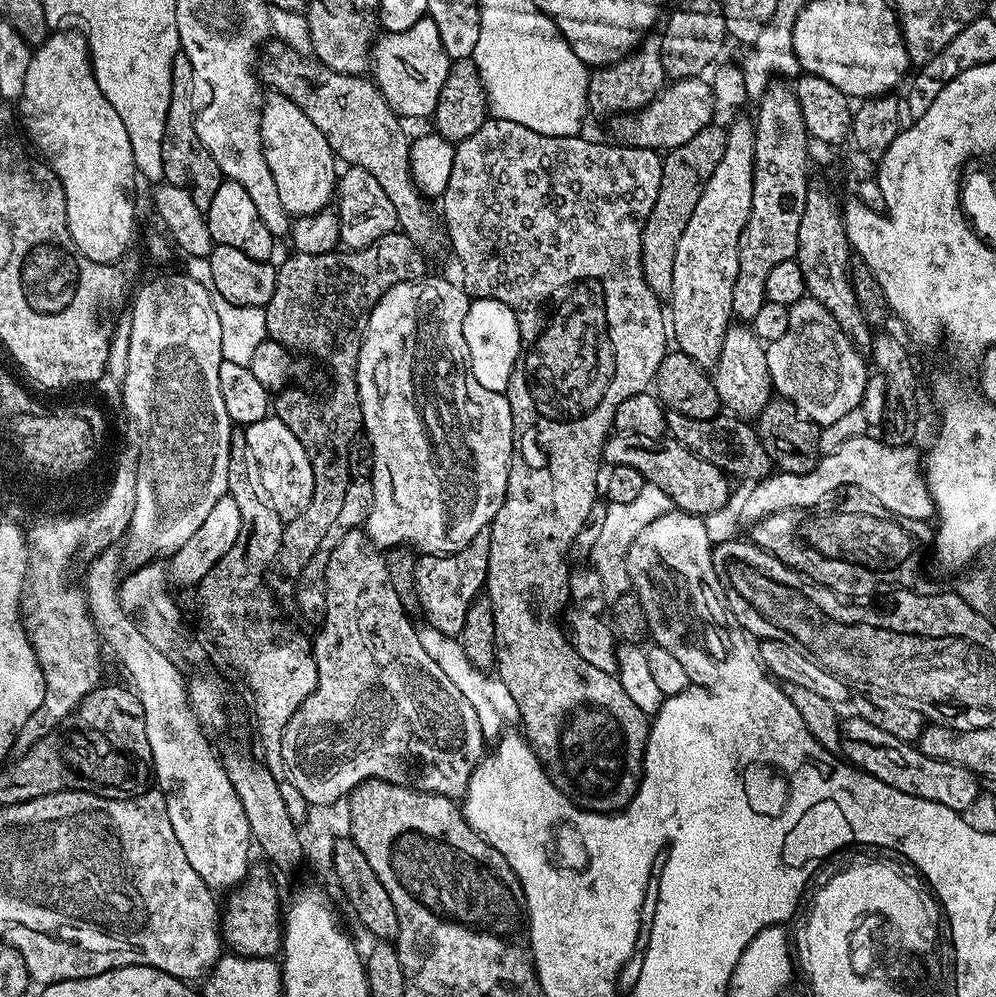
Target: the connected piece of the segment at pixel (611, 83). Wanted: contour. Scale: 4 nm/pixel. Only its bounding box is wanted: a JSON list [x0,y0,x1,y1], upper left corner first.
[588,34,666,117]

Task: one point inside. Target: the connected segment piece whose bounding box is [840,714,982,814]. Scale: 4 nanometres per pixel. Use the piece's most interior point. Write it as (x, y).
(899, 763)

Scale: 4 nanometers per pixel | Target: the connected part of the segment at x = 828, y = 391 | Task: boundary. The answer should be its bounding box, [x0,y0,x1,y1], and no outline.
[766,298,870,426]

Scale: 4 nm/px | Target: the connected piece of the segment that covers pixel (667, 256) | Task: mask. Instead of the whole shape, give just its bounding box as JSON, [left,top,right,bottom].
[642,124,727,298]

